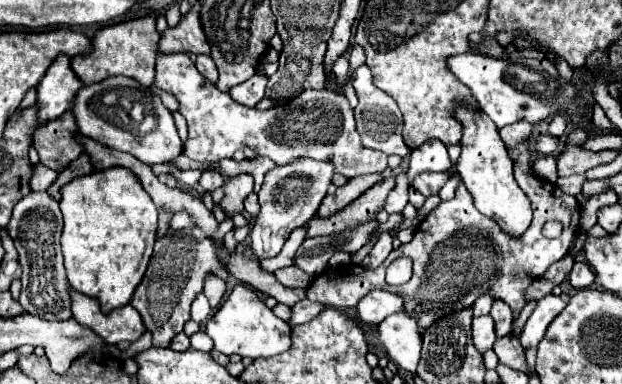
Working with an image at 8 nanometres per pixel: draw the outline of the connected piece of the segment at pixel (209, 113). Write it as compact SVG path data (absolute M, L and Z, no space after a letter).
M160 54L156 60L154 84L176 96L180 112L186 114L188 140L182 152L196 162L218 162L222 158L230 158L236 150L242 150L248 144L258 152L258 156L268 156L276 164L288 164L300 156L332 160L336 172L348 178L386 170L386 154L362 146L356 132L354 112L338 90L326 88L324 92L302 92L298 100L292 100L282 108L258 112L256 108L234 102L226 92L220 92L214 84L202 78L188 54Z

